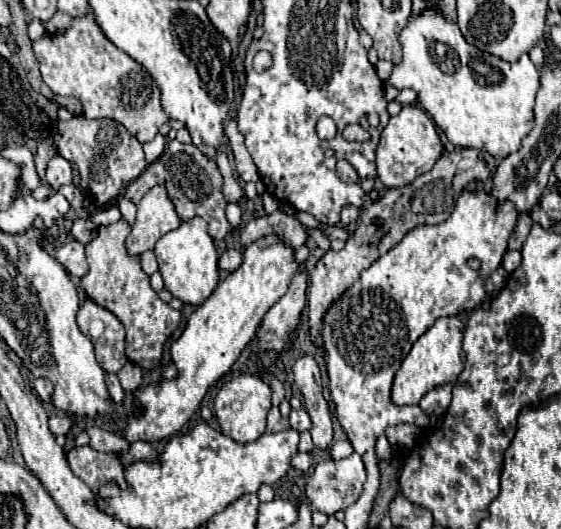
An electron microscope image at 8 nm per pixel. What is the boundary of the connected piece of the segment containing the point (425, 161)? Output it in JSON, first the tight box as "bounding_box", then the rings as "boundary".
{"bounding_box":[377,104,443,188],"boundary":[[[407,104],[397,116],[389,118],[389,124],[381,132],[381,140],[377,146],[377,176],[387,188],[405,186],[413,182],[419,174],[429,172],[441,152],[443,144],[435,130],[435,122],[419,106]]]}

